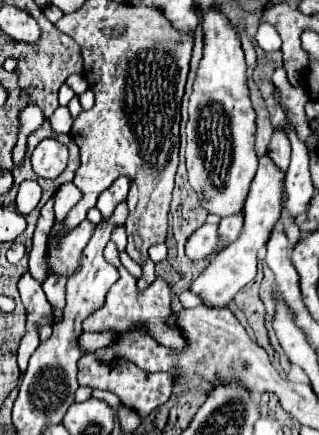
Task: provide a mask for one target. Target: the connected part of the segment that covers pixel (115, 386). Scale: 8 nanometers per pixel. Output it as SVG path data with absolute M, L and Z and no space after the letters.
M84 355L78 361L78 381L80 381L80 385L88 385L92 389L106 389L106 391L116 393L120 397L120 403L136 409L142 417L146 417L152 409L156 409L158 405L168 401L168 397L172 395L172 389L174 389L176 373L178 373L178 367L174 367L166 373L152 373L152 377L150 377L146 371L138 369L130 361L124 361L122 357L114 365L104 365L94 355Z

